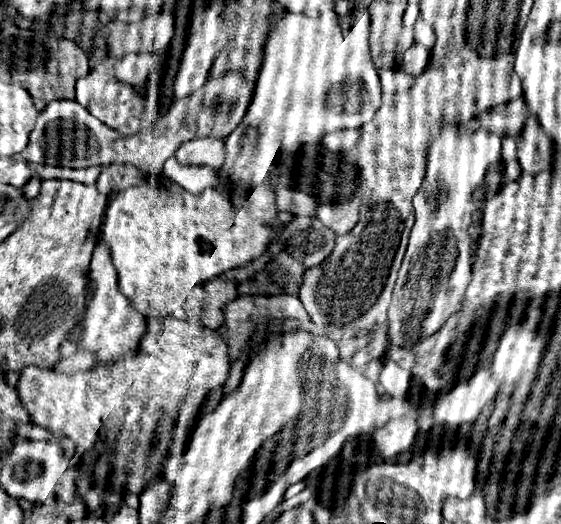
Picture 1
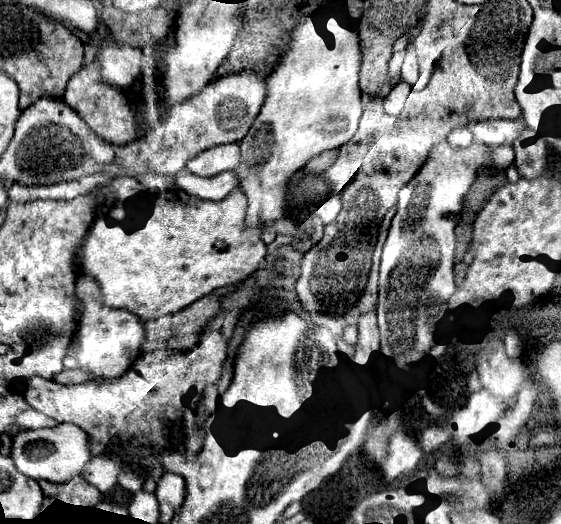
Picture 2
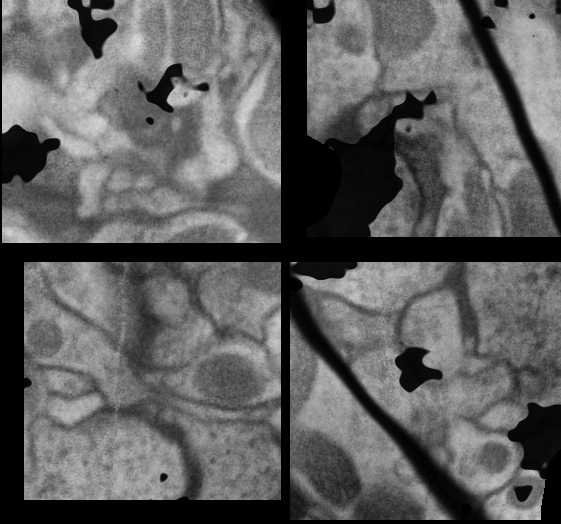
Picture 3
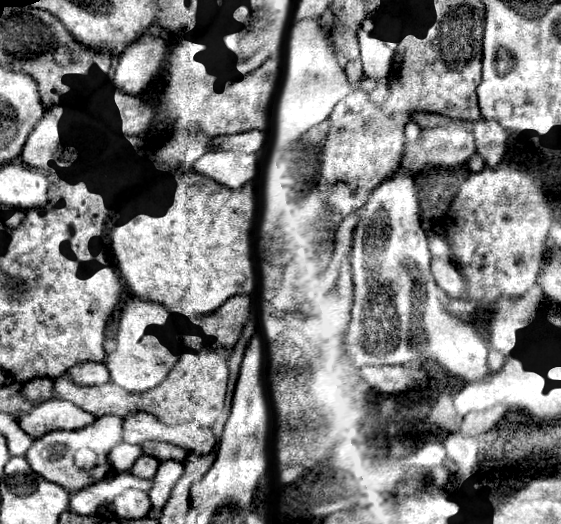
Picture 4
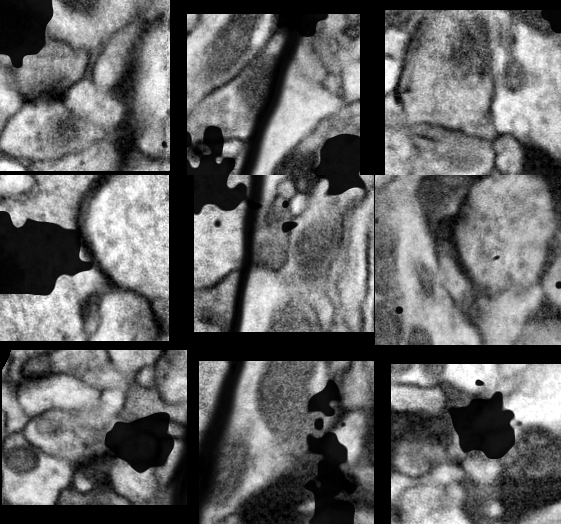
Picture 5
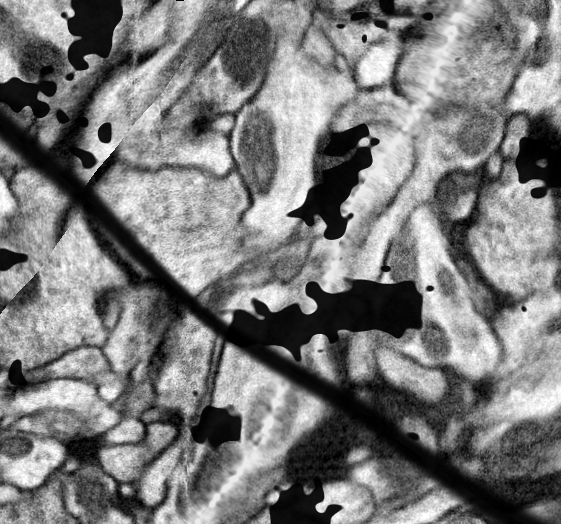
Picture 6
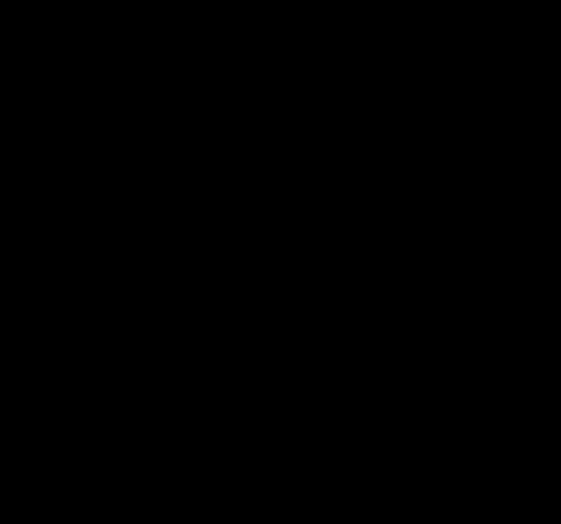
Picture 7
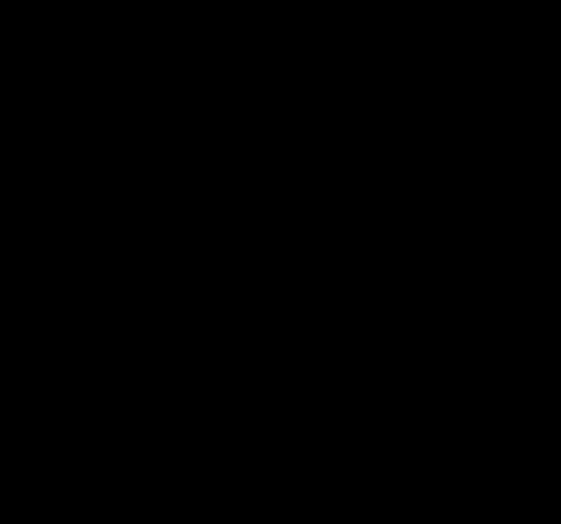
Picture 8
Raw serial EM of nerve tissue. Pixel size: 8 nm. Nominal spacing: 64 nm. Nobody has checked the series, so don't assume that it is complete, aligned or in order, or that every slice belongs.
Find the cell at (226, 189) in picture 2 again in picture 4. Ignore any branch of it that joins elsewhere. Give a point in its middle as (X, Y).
(231, 168)

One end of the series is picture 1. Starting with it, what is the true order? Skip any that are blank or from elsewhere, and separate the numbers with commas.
1, 2, 3, 4, 5, 6

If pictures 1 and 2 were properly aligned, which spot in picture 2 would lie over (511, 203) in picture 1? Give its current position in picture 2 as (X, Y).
(507, 207)

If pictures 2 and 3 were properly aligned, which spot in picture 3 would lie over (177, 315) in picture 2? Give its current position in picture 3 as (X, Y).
(366, 316)

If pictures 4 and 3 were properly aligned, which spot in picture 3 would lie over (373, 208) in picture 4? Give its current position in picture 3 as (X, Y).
(482, 184)

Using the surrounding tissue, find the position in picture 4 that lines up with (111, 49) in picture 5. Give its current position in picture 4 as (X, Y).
(132, 59)

